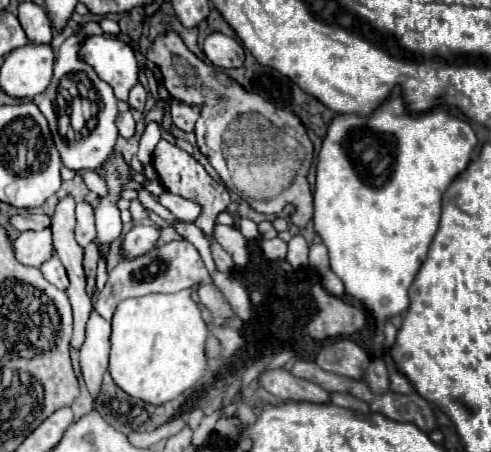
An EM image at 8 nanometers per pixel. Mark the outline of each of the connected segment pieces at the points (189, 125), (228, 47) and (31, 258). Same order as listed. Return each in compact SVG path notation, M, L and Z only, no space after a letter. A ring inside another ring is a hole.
M172 99L170 101L170 117L172 117L172 123L176 127L180 127L182 131L188 133L194 129L196 119L200 117L200 107L198 105L186 105L182 101Z
M224 33L208 35L202 49L214 67L228 69L228 67L242 67L242 63L244 63L242 45Z
M50 229L44 231L24 231L16 241L14 241L14 251L16 257L22 265L28 267L40 267L48 259L52 259L52 233Z

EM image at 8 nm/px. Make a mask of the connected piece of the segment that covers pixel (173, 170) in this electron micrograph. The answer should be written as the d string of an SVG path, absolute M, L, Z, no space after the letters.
M160 139L160 141L158 141L158 145L156 145L156 149L154 149L154 155L152 155L152 165L154 165L154 171L158 173L160 183L166 187L166 191L170 191L170 193L174 193L174 195L180 195L180 197L184 197L184 199L190 199L190 201L194 201L194 203L198 203L198 205L202 207L202 211L200 211L200 215L198 215L198 219L196 219L194 223L206 233L206 237L210 240L212 257L214 263L216 263L216 267L218 267L218 271L230 273L230 271L234 269L232 257L218 245L214 237L214 219L216 219L218 213L226 211L226 207L228 207L228 203L230 203L230 193L228 193L228 189L226 189L222 183L214 181L214 179L206 173L206 169L204 169L192 155L188 155L188 153L182 151L180 147L168 143L166 139Z

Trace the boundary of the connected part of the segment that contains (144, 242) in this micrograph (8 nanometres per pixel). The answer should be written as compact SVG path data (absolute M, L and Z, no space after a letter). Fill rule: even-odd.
M138 225L138 227L130 229L128 235L124 237L122 249L126 251L126 257L144 255L144 251L150 251L156 245L158 237L160 237L160 229L158 227Z

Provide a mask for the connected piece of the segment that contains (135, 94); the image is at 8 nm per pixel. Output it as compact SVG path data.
M136 83L130 91L128 103L130 103L130 107L134 107L138 111L144 111L144 101L146 101L146 89L142 87L142 83Z

